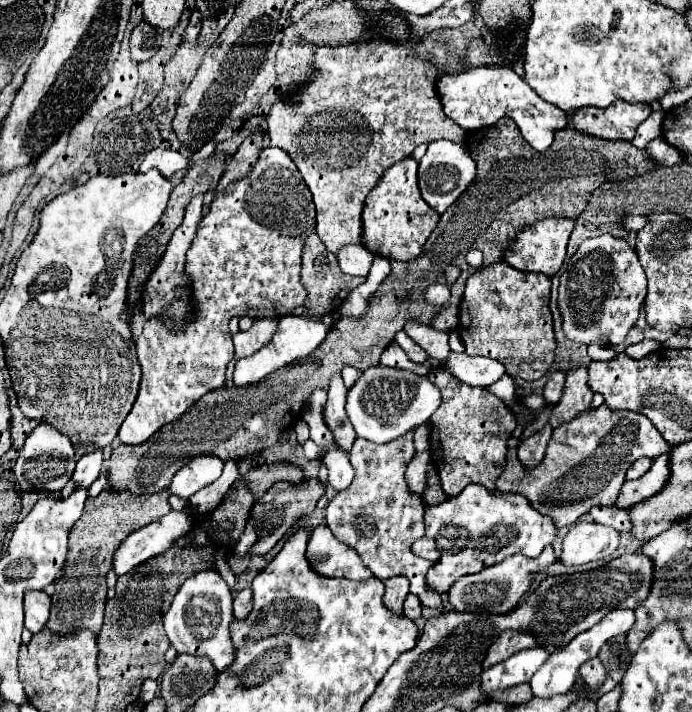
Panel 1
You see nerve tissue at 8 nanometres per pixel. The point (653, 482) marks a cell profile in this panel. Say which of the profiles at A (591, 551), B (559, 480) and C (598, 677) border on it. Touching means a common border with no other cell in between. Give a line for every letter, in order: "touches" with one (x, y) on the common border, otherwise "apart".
A: apart
B: touches (619, 492)
C: apart

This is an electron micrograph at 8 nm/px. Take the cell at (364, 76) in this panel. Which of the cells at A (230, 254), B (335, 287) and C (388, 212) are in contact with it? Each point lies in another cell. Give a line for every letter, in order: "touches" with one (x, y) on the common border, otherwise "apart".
A: touches (302, 178)
B: touches (324, 244)
C: touches (370, 191)

